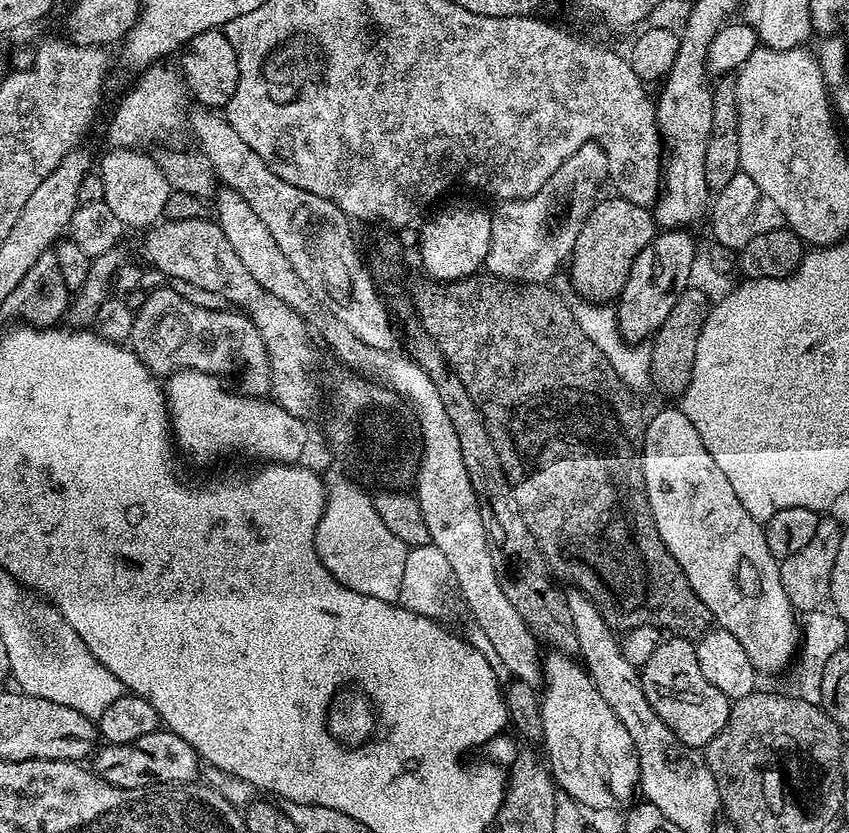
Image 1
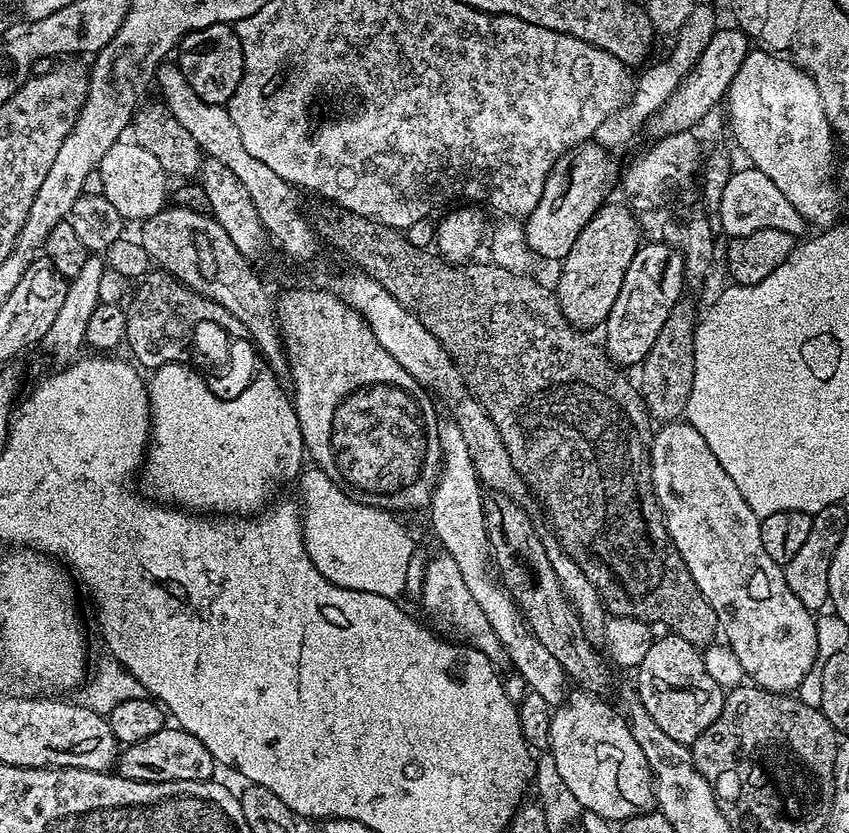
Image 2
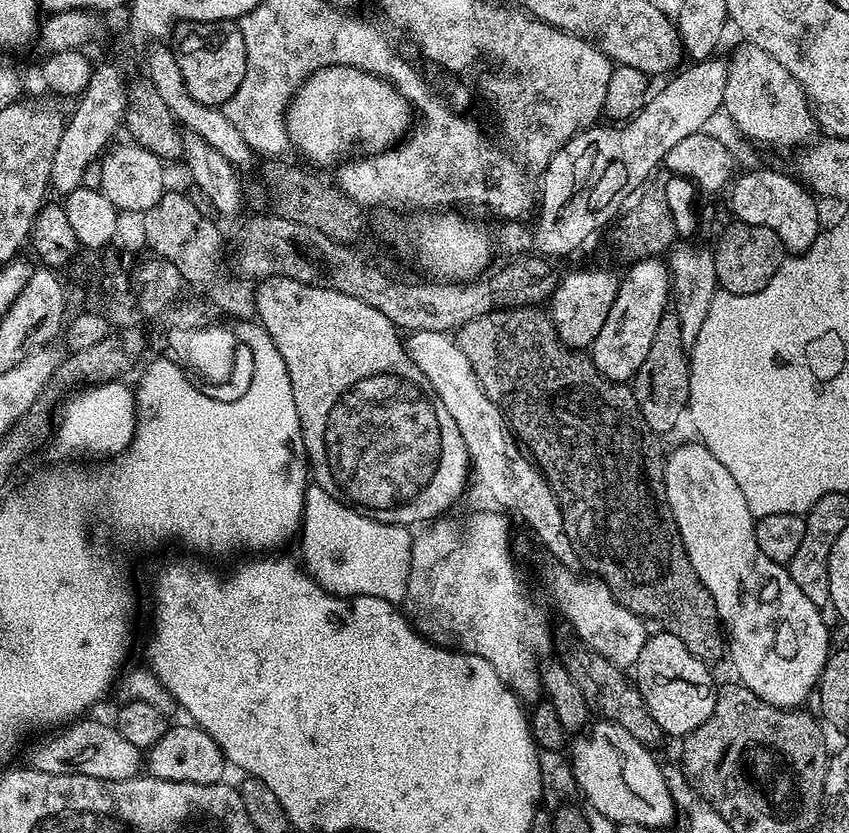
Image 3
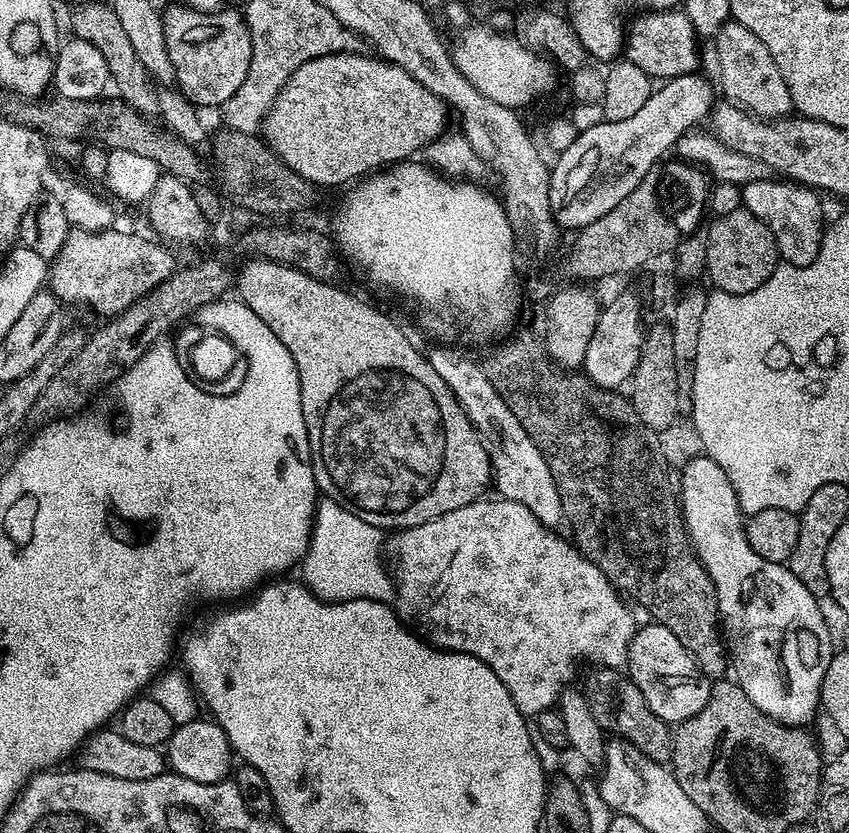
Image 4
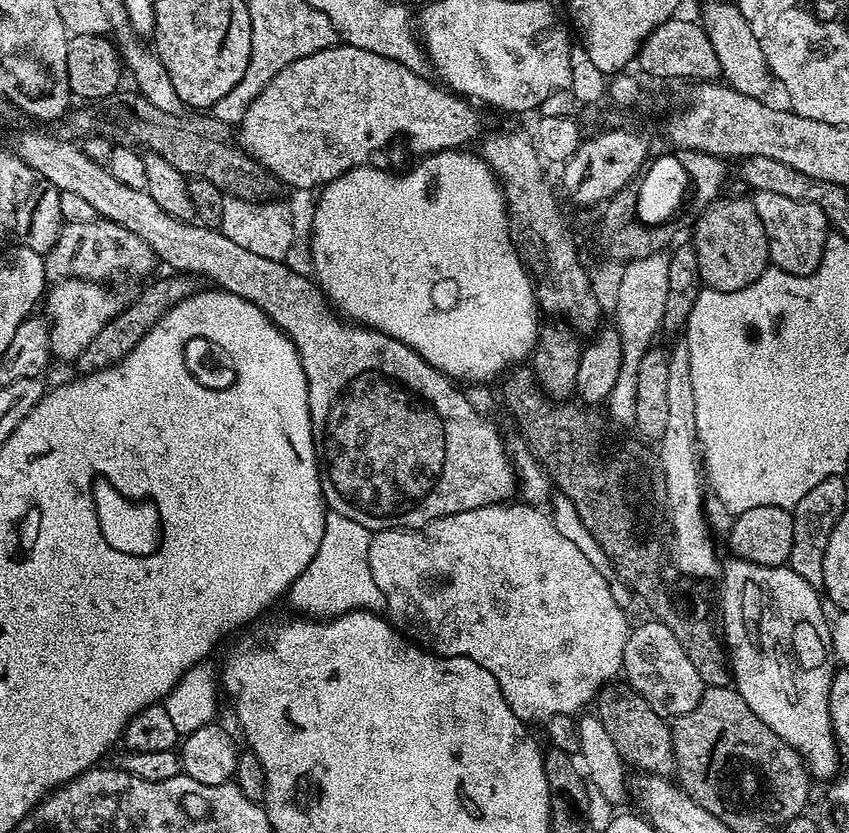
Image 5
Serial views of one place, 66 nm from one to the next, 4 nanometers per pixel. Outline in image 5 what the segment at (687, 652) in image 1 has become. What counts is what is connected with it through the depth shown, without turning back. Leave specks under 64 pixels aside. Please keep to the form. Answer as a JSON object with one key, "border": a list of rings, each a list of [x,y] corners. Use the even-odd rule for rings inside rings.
{"border":[[[648,618],[645,624],[637,628],[635,625],[629,631],[622,676],[629,688],[650,702],[654,714],[665,718],[690,714],[690,710],[698,706],[706,687],[698,670],[694,670],[694,662],[690,662],[686,650],[682,650],[682,642],[678,642],[676,635],[655,618]]]}

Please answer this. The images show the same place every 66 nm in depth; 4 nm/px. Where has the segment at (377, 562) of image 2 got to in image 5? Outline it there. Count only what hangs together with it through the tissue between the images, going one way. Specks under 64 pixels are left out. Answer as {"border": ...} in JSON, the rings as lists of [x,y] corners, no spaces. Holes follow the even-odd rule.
{"border":[[[331,511],[325,515],[322,542],[318,554],[308,561],[307,568],[292,583],[288,599],[301,615],[315,619],[331,619],[353,611],[385,609],[385,598],[369,566],[369,542],[371,533],[367,528]]]}

